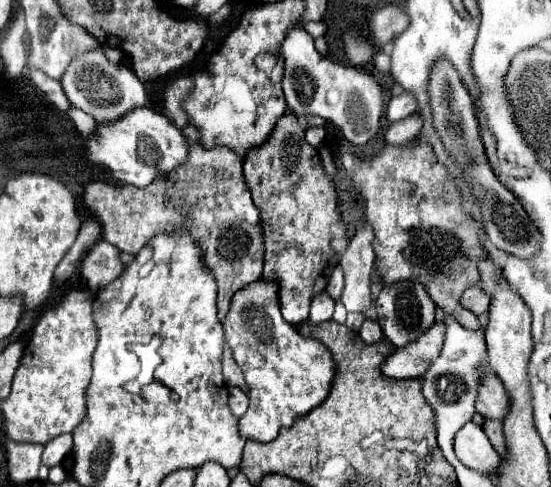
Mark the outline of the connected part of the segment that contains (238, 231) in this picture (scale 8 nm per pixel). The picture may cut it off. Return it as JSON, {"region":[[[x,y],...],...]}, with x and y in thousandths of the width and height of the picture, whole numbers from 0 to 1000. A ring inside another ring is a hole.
{"region":[[[363,290],[345,294],[345,326],[312,351],[305,368],[283,368],[283,376],[261,388],[232,380],[207,384],[185,372],[163,376],[152,396],[152,417],[189,466],[189,491],[240,524],[272,503],[276,487],[312,483],[323,466],[338,466],[356,499],[363,499],[370,548],[396,581],[396,651],[403,659],[421,606],[475,569],[475,450],[465,421],[457,421],[457,400],[443,368],[443,326],[417,302],[392,298],[374,306]]]}

